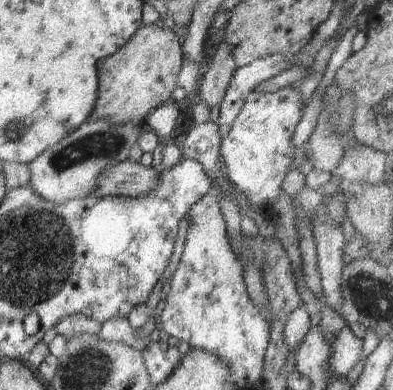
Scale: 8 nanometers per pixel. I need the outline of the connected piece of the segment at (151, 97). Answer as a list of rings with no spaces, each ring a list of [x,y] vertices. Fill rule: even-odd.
[[[156,24],[142,25],[114,55],[98,61],[98,99],[88,121],[108,119],[114,125],[132,123],[146,127],[148,115],[159,105],[172,101],[183,57],[180,39],[171,24],[165,29]]]

